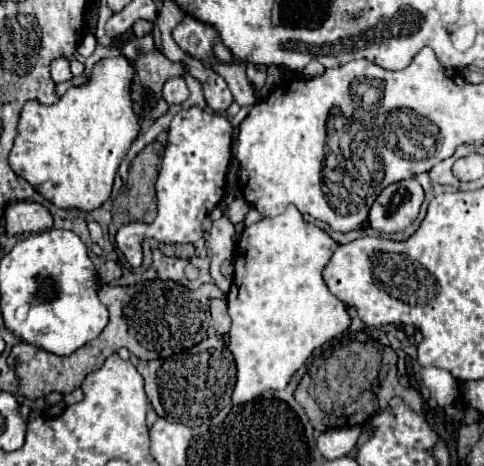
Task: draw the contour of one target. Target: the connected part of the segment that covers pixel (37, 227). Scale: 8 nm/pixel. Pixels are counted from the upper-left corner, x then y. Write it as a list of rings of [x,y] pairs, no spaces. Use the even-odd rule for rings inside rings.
[[[21,201],[5,207],[5,233],[7,237],[23,235],[23,233],[41,233],[53,227],[53,219],[49,211],[39,203]]]

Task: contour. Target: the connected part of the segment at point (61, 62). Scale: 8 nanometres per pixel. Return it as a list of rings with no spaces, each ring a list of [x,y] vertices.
[[[55,59],[51,65],[51,77],[55,83],[63,83],[63,81],[71,81],[73,75],[69,71],[69,61],[67,59]]]

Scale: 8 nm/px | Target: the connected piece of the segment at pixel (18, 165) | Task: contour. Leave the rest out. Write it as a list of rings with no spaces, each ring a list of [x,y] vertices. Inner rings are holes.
[[[119,55],[99,61],[89,83],[71,87],[55,105],[27,101],[19,117],[19,135],[9,155],[11,169],[61,209],[91,213],[101,207],[111,195],[119,163],[139,133],[129,97],[131,79],[131,61]]]

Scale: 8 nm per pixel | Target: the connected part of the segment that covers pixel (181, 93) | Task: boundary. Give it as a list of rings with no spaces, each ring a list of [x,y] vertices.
[[[179,77],[179,79],[169,79],[169,81],[165,83],[165,97],[179,97],[179,103],[183,103],[183,101],[189,97],[185,79],[183,79],[183,77]]]

